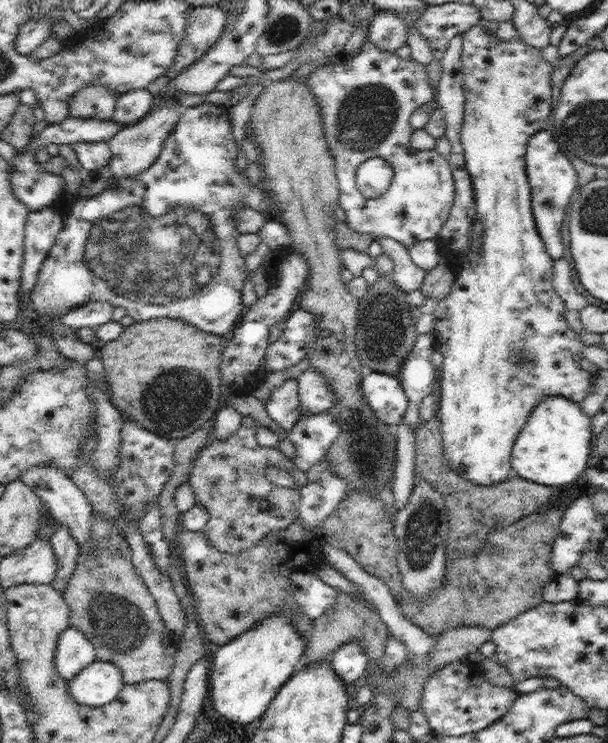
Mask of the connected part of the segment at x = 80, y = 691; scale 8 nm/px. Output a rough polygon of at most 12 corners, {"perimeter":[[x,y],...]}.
{"perimeter":[[97,658],[68,681],[80,706],[110,704],[124,685],[118,665]]}

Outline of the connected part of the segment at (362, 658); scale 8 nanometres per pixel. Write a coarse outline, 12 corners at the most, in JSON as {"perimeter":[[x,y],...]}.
{"perimeter":[[350,642],[328,661],[335,676],[348,685],[366,675],[364,645]]}

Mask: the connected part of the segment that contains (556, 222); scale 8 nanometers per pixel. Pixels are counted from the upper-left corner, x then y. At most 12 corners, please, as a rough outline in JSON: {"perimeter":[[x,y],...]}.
{"perimeter":[[548,130],[527,144],[536,228],[552,260],[564,254],[562,220],[579,188]]}

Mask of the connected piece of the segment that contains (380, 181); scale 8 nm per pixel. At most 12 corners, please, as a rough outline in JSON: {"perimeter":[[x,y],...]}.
{"perimeter":[[372,157],[357,168],[355,182],[365,197],[386,192],[393,166]]}

